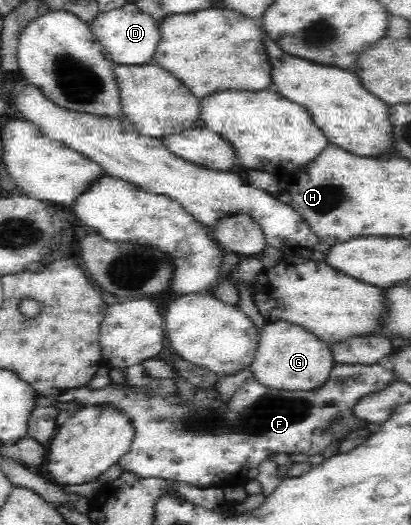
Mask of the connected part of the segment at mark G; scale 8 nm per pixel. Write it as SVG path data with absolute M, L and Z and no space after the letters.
M288 322L266 324L258 335L260 340L256 340L258 344L254 344L256 350L250 368L253 378L262 382L264 386L308 391L320 387L320 384L326 380L326 374L330 372L332 366L328 344L308 334L302 326Z

